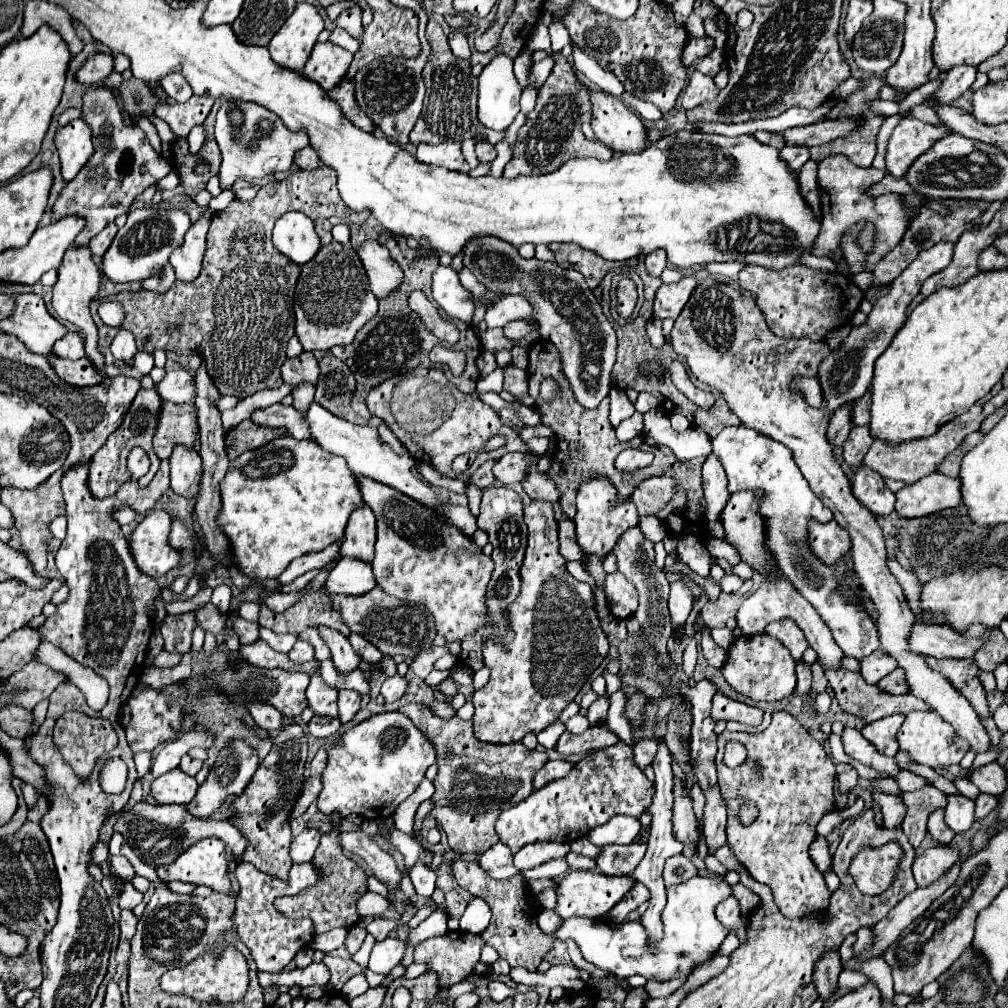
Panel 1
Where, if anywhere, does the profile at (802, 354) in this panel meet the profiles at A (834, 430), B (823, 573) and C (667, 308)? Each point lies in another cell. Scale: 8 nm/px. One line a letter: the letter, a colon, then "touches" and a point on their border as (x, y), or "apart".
A: touches (826, 432)
B: touches (795, 464)
C: touches (688, 298)

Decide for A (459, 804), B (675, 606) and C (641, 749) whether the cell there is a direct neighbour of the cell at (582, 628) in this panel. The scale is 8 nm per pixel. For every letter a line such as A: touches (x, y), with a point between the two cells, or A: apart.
A: touches (486, 740)
B: apart
C: apart

